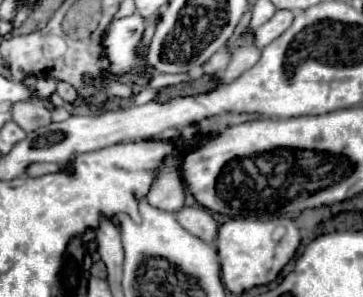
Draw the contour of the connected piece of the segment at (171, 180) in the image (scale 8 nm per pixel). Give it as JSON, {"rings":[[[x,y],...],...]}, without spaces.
{"rings":[[[177,156],[165,158],[161,170],[157,172],[157,178],[153,180],[153,186],[147,194],[147,202],[159,210],[177,214],[183,208],[185,198],[185,186],[177,174]]]}

